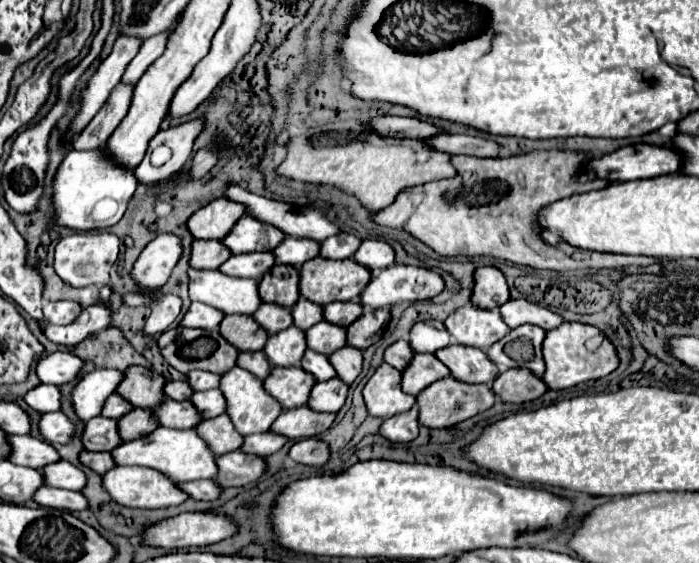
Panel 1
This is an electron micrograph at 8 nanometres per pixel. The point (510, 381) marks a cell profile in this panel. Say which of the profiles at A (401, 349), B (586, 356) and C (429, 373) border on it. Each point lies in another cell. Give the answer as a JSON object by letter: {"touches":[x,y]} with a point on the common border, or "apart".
{"A":"apart","B":{"touches":[545,383]},"C":"apart"}

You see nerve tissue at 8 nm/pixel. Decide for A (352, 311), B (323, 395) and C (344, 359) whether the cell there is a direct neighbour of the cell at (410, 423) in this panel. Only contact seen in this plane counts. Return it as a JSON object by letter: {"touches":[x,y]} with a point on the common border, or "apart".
{"A":"apart","B":"apart","C":"apart"}

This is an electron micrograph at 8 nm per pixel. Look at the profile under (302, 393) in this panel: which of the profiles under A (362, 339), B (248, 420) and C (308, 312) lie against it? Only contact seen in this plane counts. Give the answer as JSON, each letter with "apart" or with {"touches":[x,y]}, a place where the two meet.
{"A":"apart","B":{"touches":[272,396]},"C":"apart"}

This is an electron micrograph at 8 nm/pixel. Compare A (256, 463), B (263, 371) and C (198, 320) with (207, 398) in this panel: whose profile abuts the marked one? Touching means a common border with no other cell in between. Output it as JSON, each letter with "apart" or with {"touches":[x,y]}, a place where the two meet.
{"A":"apart","B":"apart","C":"apart"}

